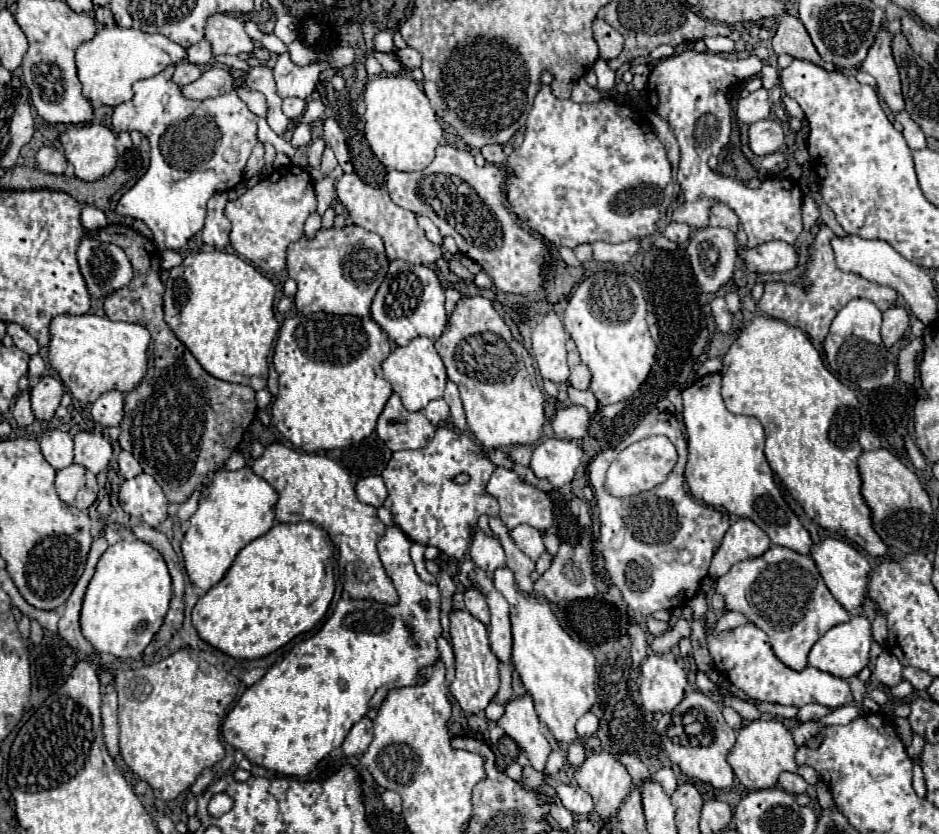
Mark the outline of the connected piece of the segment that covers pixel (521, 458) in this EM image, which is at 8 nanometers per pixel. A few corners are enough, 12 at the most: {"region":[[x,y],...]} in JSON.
{"region":[[530,446],[510,448],[510,458],[518,464],[530,462]]}

